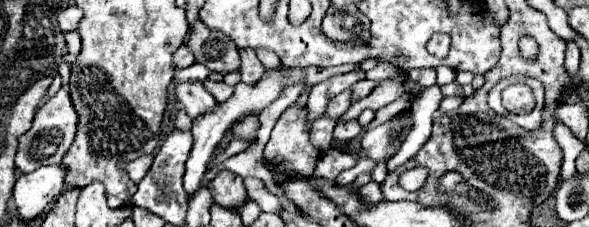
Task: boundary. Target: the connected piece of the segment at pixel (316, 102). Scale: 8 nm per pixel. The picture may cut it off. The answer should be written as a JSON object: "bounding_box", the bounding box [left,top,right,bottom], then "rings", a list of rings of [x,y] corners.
{"bounding_box":[306,70,366,130],"rings":[[[360,70],[360,72],[342,74],[342,76],[332,76],[332,78],[320,82],[320,84],[312,86],[312,92],[310,92],[306,104],[306,106],[308,106],[308,118],[306,118],[306,122],[308,122],[308,130],[311,128],[312,120],[318,118],[320,114],[324,114],[328,100],[332,100],[336,94],[348,90],[354,82],[364,80],[364,78],[366,78],[366,72]]]}

